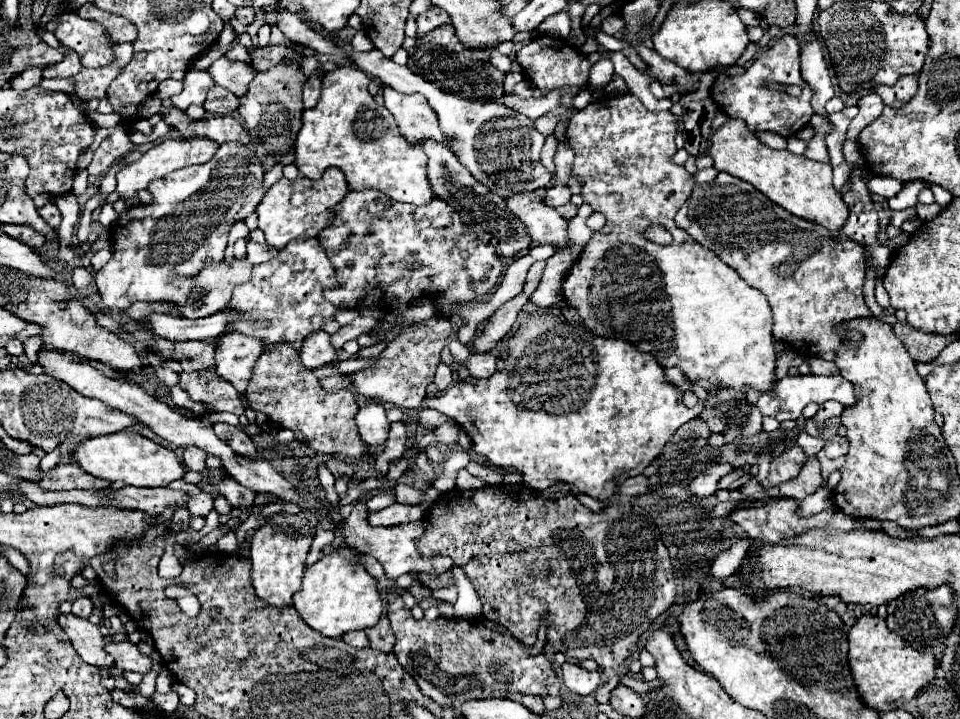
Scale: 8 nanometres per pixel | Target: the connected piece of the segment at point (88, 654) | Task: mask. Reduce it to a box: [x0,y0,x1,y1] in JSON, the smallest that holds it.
[58,614,114,668]

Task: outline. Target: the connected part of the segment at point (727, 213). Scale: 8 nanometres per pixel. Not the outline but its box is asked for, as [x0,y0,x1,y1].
[674,172,870,354]

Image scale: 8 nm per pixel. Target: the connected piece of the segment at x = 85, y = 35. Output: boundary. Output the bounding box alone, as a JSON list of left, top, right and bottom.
[54,12,114,68]

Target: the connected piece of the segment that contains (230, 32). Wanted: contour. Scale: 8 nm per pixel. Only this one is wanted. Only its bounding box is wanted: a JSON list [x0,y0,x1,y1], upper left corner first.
[212,24,236,49]

